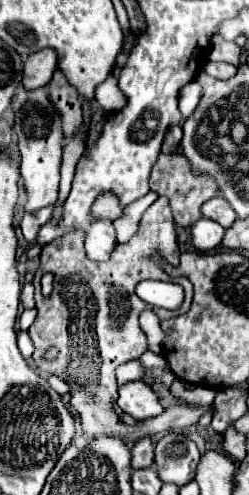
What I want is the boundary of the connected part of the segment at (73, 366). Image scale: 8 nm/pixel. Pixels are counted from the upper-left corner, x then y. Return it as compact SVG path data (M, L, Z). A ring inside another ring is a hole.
M158 197L142 215L140 227L136 235L128 243L116 243L110 259L106 263L96 263L86 257L84 251L84 231L72 229L66 235L54 239L52 243L42 247L40 253L40 269L34 275L36 287L36 319L30 325L28 333L36 345L32 353L32 361L38 369L62 377L62 381L70 387L70 405L80 415L82 431L88 437L98 435L118 435L128 445L134 445L138 439L146 435L154 435L160 431L182 431L186 425L196 423L208 407L190 407L190 405L172 405L162 415L150 417L136 425L124 425L114 411L114 403L118 399L118 383L114 369L126 361L138 359L146 349L146 335L138 325L138 317L144 309L154 309L160 319L172 319L190 309L192 303L192 283L186 277L170 277L164 273L158 261L152 257L158 255L170 265L180 263L180 251L176 241L176 223L172 219L172 211L168 199ZM44 273L54 273L52 293L48 297L40 291L40 279ZM144 279L170 281L184 287L184 303L176 311L156 309L146 305L136 295L136 285ZM48 347L58 347L60 353L54 361L42 359Z

